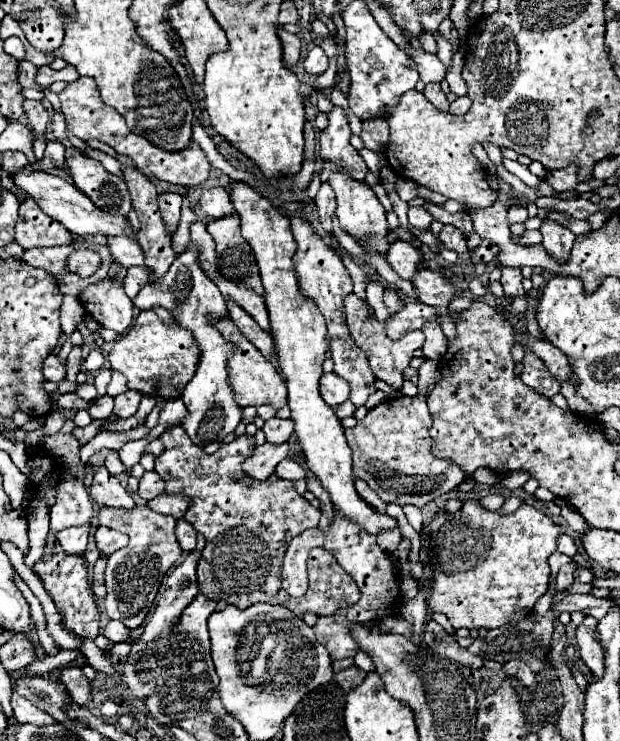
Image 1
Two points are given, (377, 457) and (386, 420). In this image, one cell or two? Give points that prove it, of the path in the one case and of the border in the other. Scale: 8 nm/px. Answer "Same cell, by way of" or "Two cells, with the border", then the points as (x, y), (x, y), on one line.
Same cell, by way of (379, 439)

